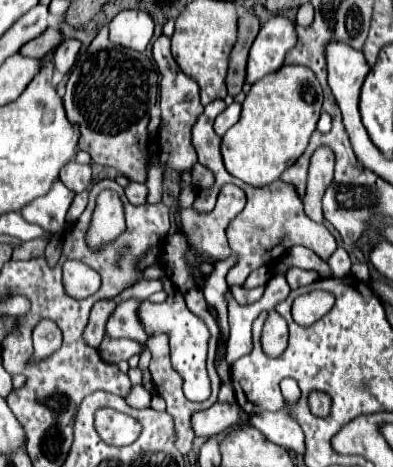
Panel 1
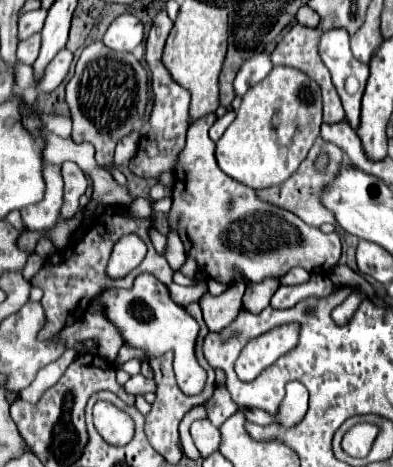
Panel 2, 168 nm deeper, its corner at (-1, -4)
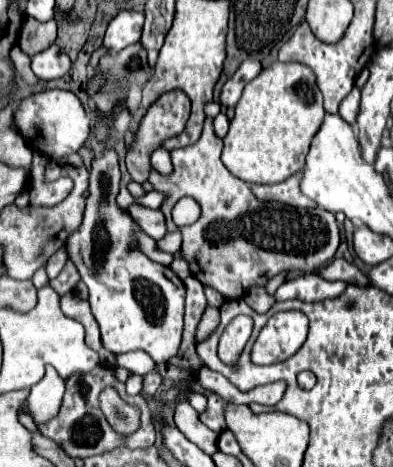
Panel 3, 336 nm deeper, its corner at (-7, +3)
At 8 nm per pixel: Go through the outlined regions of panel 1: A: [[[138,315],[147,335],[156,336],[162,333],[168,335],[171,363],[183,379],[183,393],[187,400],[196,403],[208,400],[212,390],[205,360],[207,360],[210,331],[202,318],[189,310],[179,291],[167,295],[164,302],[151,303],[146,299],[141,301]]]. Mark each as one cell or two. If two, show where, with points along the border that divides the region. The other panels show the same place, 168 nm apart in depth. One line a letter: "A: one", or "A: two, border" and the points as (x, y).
A: one

